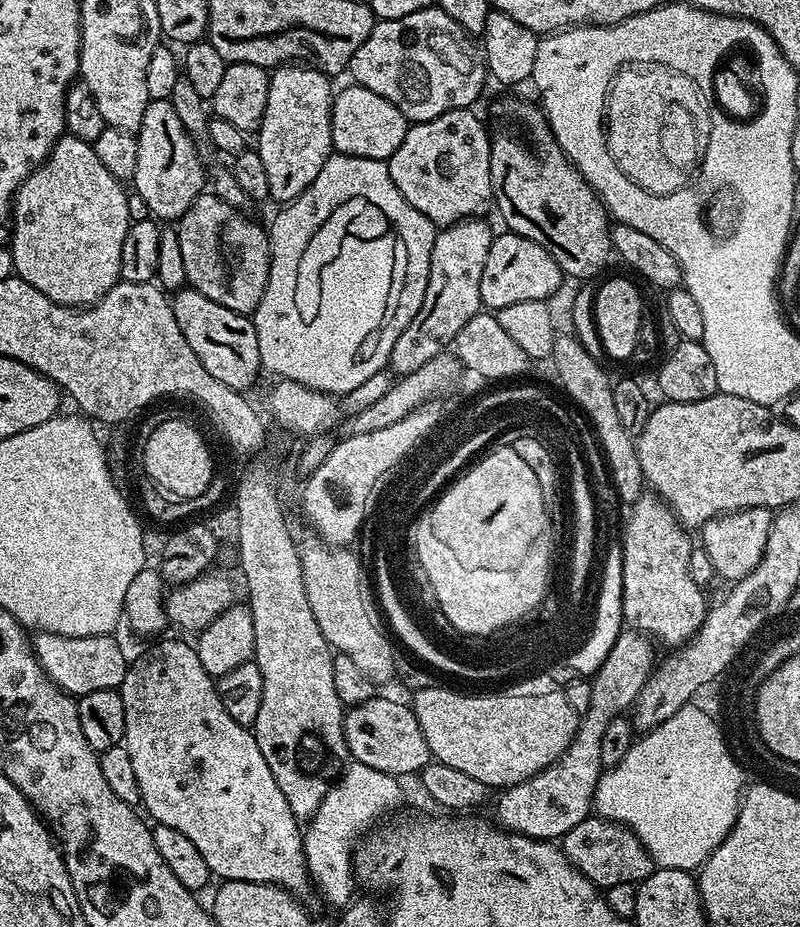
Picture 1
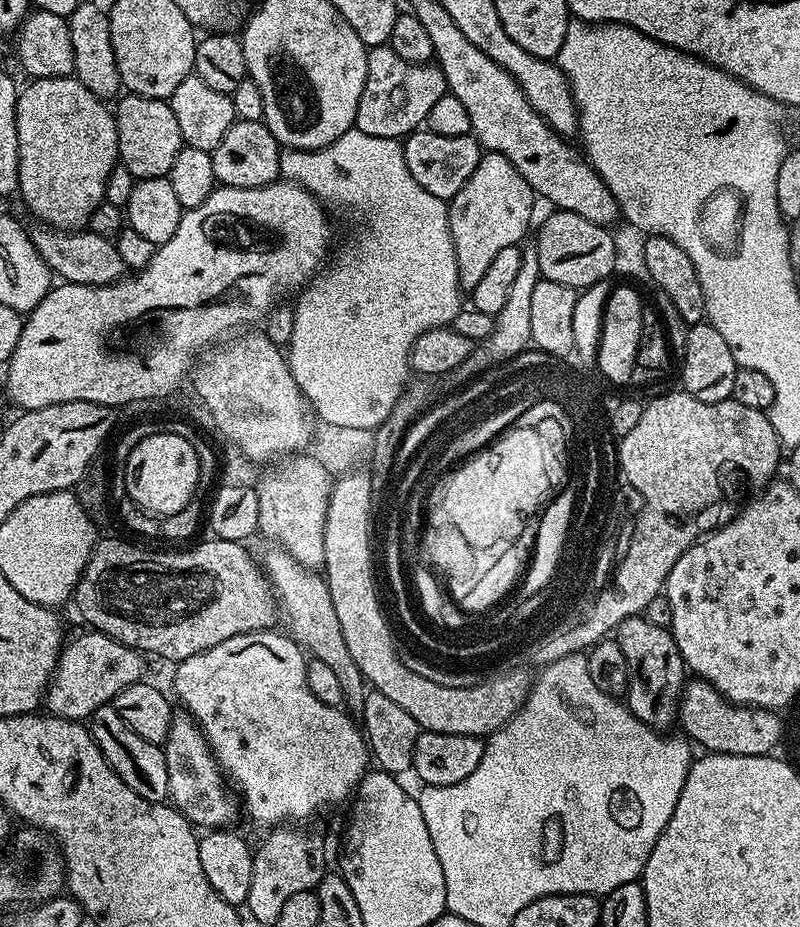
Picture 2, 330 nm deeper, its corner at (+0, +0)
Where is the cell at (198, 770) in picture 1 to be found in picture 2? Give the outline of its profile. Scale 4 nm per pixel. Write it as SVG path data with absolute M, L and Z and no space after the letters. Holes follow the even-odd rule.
M183 714L184 716L176 716L173 715L168 722L168 734L166 739L164 740L162 747L164 750L164 758L166 762L166 774L168 775L168 800L170 801L173 808L176 809L177 812L181 812L183 814L185 820L188 820L200 830L224 830L229 826L232 826L232 823L236 820L236 804L238 808L238 800L231 796L228 793L228 788L224 785L224 780L226 782L225 773L222 771L220 766L220 761L216 759L215 753L212 752L212 745L207 736L204 734L204 729L200 727L199 723L191 715Z

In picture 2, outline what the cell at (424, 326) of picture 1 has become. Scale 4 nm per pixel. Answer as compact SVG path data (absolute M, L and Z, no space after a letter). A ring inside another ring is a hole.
M489 151L481 155L466 186L462 186L448 204L448 225L454 242L461 289L470 290L478 286L495 256L521 243L519 240L527 234L528 223L532 220L532 200L532 187L505 156Z

